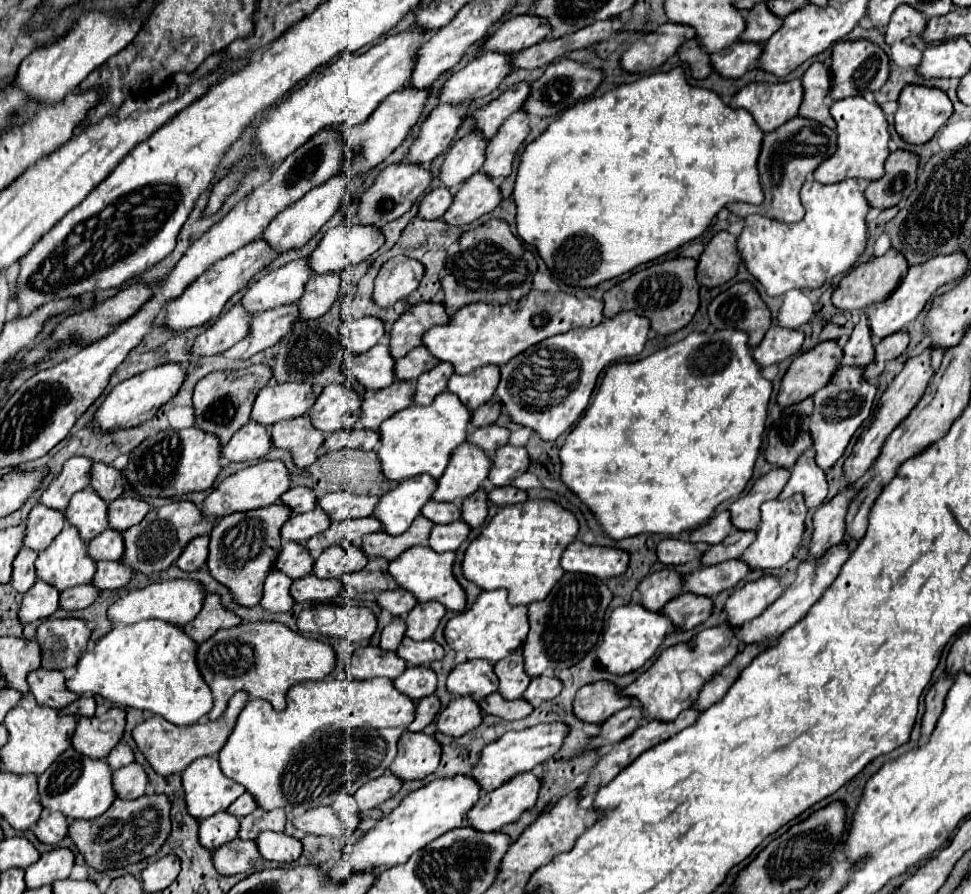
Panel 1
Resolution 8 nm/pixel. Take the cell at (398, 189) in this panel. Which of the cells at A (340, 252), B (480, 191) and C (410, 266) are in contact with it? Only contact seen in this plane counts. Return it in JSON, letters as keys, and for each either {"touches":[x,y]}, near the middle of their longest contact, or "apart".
{"A":{"touches":[371,227]},"B":"apart","C":"apart"}

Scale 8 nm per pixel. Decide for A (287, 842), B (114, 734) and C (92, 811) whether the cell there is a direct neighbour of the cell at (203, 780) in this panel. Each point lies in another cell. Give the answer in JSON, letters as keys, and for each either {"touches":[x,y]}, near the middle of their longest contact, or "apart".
{"A":"apart","B":"apart","C":"apart"}

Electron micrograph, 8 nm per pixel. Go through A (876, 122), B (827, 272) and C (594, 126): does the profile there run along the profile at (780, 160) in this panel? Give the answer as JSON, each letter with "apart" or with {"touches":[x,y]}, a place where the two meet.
{"A":{"touches":[830,155]},"B":{"touches":[784,221]},"C":{"touches":[758,180]}}

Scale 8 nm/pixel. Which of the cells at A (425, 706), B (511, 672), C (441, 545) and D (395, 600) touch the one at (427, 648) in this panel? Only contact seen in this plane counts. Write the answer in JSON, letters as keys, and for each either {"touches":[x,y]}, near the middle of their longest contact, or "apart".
{"A":"apart","B":"apart","C":"apart","D":"apart"}

